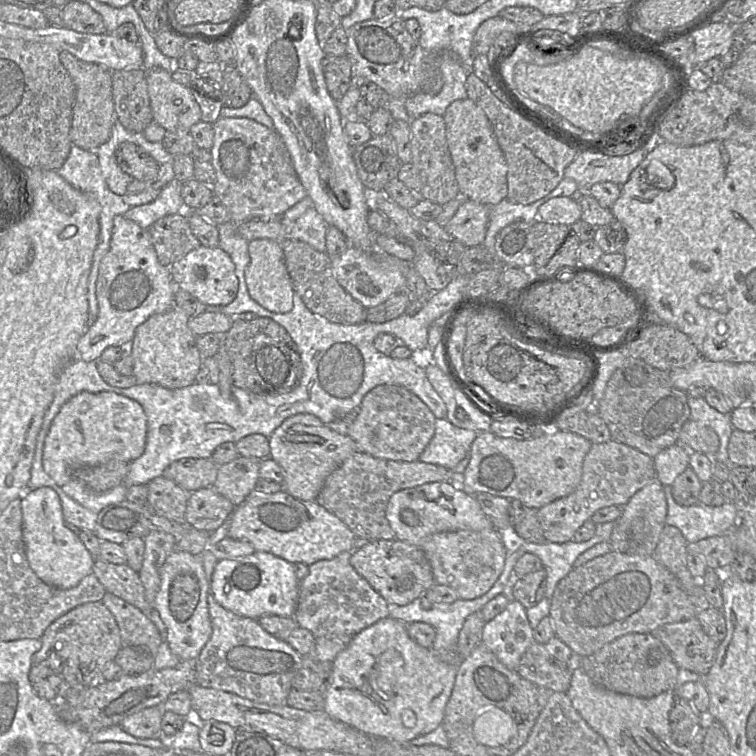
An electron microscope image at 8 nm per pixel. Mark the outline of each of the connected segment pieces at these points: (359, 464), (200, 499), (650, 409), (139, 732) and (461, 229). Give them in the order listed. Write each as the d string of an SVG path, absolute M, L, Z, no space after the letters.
M357 451L345 459L325 480L325 483L316 501L332 514L340 518L357 538L365 538L369 541L378 539L394 539L387 518L386 508L390 497L397 491L416 487L431 482L453 482L455 472L443 466L416 461L393 461L389 459L375 458L367 453Z
M205 487L190 493L186 522L206 532L214 532L228 521L236 506L214 487Z
M627 357L623 365L613 373L603 398L592 406L608 427L611 440L630 446L652 459L663 449L678 443L681 428L690 419L690 407L687 392L671 386L668 373L634 357Z
M157 705L142 709L125 717L121 728L137 738L160 739L162 732L163 706Z
M463 200L444 228L465 247L481 245L488 227L490 207L472 200Z

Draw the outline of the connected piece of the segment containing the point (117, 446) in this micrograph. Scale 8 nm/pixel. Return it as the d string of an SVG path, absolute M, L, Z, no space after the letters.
M83 391L70 398L52 420L44 441L43 468L62 487L78 468L111 460L132 462L143 454L146 440L147 417L140 403L111 391Z

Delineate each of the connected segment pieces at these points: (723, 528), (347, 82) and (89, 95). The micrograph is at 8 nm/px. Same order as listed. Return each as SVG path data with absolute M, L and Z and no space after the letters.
M664 486L663 490L667 503L665 524L678 528L688 543L728 534L739 524L738 503L712 507L698 502L681 506L674 500L670 486Z
M326 55L322 70L331 97L339 101L348 91L352 81L352 68L346 56Z
M61 51L59 58L76 89L70 139L75 146L95 151L110 139L112 128L118 121L112 93L113 71L102 65L82 61L68 51Z

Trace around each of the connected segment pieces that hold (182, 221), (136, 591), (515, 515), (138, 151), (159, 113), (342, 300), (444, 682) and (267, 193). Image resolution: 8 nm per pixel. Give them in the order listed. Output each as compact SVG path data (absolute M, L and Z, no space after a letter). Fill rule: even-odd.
M187 211L157 220L149 228L149 233L159 262L168 268L201 246L190 228Z
M97 558L93 573L107 592L138 607L149 618L149 613L155 607L146 598L139 572L133 570L128 564L113 564Z
M516 499L509 501L508 516L515 533L527 542L544 543L545 537L537 517L537 510Z
M132 142L118 146L116 162L125 173L139 181L153 179L160 168L160 164L148 152Z
M156 67L146 71L148 95L153 114L153 121L158 123L167 132L177 130L190 130L201 121L202 113L188 86L174 81L171 72Z
M286 238L280 242L294 291L311 312L330 322L343 325L366 321L367 309L338 283L333 273L332 259L326 252L320 252L309 244L295 239Z
M389 616L352 636L349 645L336 656L331 683L324 694L323 712L369 736L405 743L432 732L443 723L457 668L441 661L432 648L416 643L407 632L407 624Z
M244 117L219 118L212 125L214 143L209 151L216 172L212 189L228 209L233 223L274 220L307 196L290 153L275 129Z

